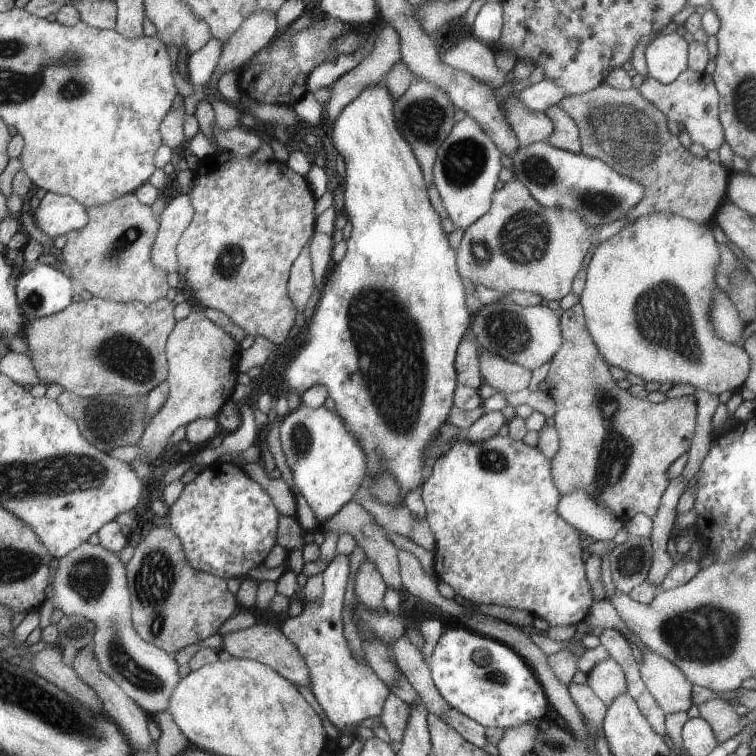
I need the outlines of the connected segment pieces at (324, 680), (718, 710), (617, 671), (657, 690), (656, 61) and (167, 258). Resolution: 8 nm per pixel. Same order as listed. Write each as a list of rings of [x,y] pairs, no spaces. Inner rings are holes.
[[[336,554],[321,574],[324,588],[322,596],[314,602],[303,603],[302,613],[296,618],[285,620],[281,631],[302,652],[311,670],[312,693],[328,720],[342,732],[346,726],[356,728],[356,724],[361,724],[366,718],[380,717],[390,692],[384,680],[368,664],[356,660],[344,636],[342,608],[350,576],[350,559]]]
[[[719,698],[710,699],[698,704],[699,716],[707,719],[715,731],[718,742],[738,736],[748,724],[744,724],[741,716],[735,711],[734,705]]]
[[[612,656],[604,658],[598,662],[590,672],[588,672],[588,683],[594,694],[610,706],[616,696],[627,692],[627,675],[623,666]]]
[[[650,649],[642,656],[643,663],[639,666],[642,680],[662,712],[665,715],[687,712],[693,705],[693,684],[682,669]]]
[[[682,31],[660,35],[647,46],[645,59],[647,62],[647,76],[667,85],[674,82],[690,65],[690,44],[684,39]]]
[[[189,194],[170,197],[164,212],[159,217],[159,233],[151,250],[152,262],[170,272],[178,271],[178,249],[180,238],[194,220],[194,206]]]

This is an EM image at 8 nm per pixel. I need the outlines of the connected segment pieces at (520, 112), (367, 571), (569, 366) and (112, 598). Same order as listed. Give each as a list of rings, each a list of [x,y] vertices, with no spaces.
[[[505,100],[505,103],[505,118],[520,145],[528,146],[535,142],[546,141],[554,132],[555,124],[545,112],[529,111],[520,102]]]
[[[365,559],[360,564],[354,585],[357,600],[362,602],[368,610],[378,612],[378,614],[387,611],[384,605],[387,586],[380,572],[376,570],[374,562]]]
[[[579,304],[561,312],[563,319],[563,346],[552,358],[546,384],[548,394],[556,401],[557,412],[554,416],[555,428],[560,438],[560,448],[552,459],[552,475],[560,495],[566,496],[582,488],[601,505],[607,506],[614,516],[623,520],[631,519],[638,512],[652,519],[658,513],[659,504],[670,480],[669,466],[690,448],[695,433],[697,400],[694,395],[681,397],[669,394],[661,403],[651,403],[636,398],[628,389],[616,384],[610,373],[609,364],[603,357],[591,331],[588,331],[586,312]]]
[[[88,542],[80,544],[69,554],[64,554],[63,558],[56,558],[56,562],[51,563],[51,570],[54,572],[52,586],[54,594],[50,598],[53,600],[54,608],[60,608],[65,616],[77,615],[92,621],[97,627],[97,634],[91,645],[96,662],[100,664],[103,672],[114,680],[120,689],[132,698],[138,706],[149,716],[155,716],[168,709],[172,694],[175,693],[176,686],[180,683],[179,665],[176,662],[175,654],[153,646],[140,638],[135,631],[134,621],[131,619],[131,602],[133,595],[130,591],[130,584],[127,582],[127,568],[119,558],[119,554],[114,554],[110,550],[100,545],[92,546]]]

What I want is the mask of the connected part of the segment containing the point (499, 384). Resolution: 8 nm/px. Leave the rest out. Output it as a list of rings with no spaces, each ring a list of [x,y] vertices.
[[[486,350],[480,351],[480,371],[486,385],[508,393],[527,389],[533,374],[532,371]]]

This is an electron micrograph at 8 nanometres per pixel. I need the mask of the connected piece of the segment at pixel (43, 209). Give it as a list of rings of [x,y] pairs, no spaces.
[[[47,192],[36,210],[31,212],[35,225],[50,238],[63,237],[88,225],[90,213],[72,196]]]

